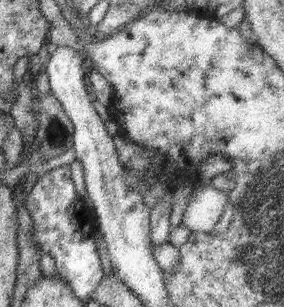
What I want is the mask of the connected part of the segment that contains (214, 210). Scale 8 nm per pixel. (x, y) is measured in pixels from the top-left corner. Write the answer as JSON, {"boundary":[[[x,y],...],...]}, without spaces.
{"boundary":[[[205,182],[188,198],[181,224],[192,232],[213,232],[227,200],[227,193]]]}

